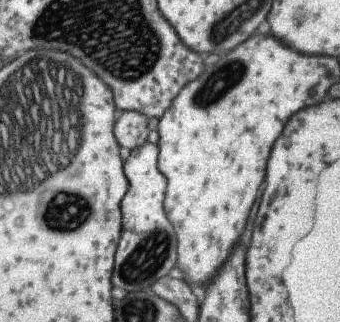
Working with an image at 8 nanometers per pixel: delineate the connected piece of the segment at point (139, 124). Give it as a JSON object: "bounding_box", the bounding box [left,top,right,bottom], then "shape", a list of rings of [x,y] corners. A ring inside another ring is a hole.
{"bounding_box":[114,111,147,149],"shape":[[[124,111],[114,124],[114,139],[122,149],[134,149],[146,142],[147,118],[138,111]]]}

